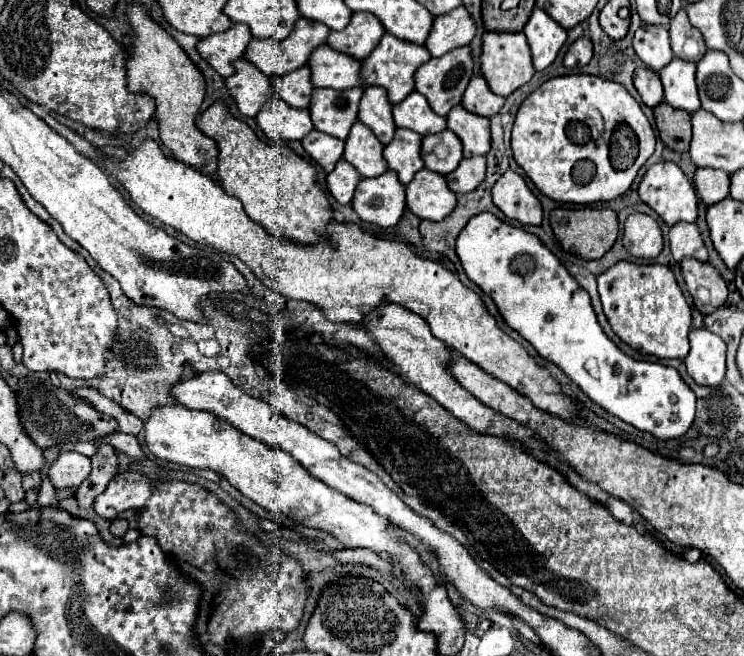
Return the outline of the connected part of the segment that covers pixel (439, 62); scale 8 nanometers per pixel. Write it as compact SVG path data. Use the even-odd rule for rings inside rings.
M458 47L454 51L448 51L446 55L442 57L436 57L436 59L430 59L428 63L424 63L416 73L414 73L414 81L416 81L416 91L422 93L430 107L440 115L440 117L446 117L448 111L456 105L460 105L462 101L462 95L466 91L466 85L468 81L472 79L472 69L474 69L474 61L472 61L472 53L470 53L470 47Z

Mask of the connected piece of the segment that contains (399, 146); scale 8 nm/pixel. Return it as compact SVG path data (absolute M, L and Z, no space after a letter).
M396 129L394 139L384 147L384 159L390 169L398 173L402 185L408 185L416 171L424 169L424 161L420 157L422 137L410 129Z

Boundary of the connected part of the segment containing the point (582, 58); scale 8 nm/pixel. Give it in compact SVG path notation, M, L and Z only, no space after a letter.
M582 37L578 41L574 41L564 57L564 67L566 69L580 69L584 65L588 65L592 59L592 41L588 37Z

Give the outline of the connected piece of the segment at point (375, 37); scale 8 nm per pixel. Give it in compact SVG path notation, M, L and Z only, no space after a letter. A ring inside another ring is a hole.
M354 13L346 29L330 31L328 45L362 61L368 57L368 53L374 51L384 33L384 25L372 13Z

